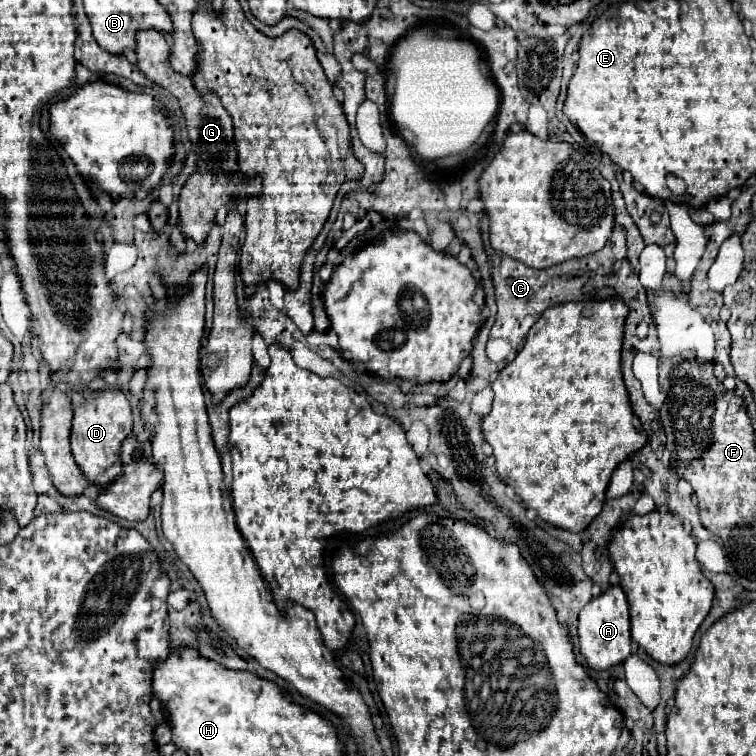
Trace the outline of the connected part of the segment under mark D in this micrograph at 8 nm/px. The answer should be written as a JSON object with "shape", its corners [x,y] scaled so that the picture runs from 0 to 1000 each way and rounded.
{"shape":[[[134,516],[123,521],[128,524],[115,526],[115,537],[99,537],[94,595],[102,616],[110,622],[115,635],[128,646],[139,646],[160,630],[160,587],[176,571],[176,550],[165,521],[152,516]]]}

